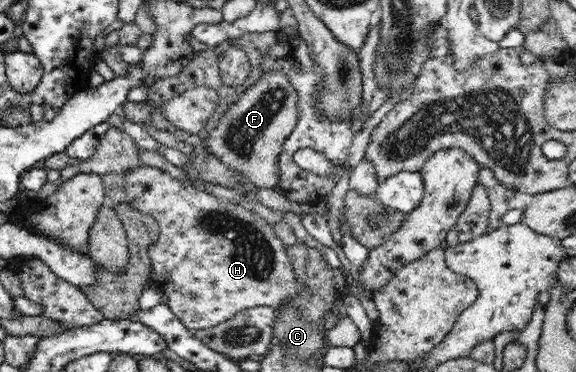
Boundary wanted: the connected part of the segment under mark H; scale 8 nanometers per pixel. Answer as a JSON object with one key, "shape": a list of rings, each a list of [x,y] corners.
{"shape":[[[148,165],[128,171],[124,182],[125,202],[152,217],[159,226],[159,236],[148,250],[154,287],[167,297],[172,313],[191,331],[214,327],[247,308],[270,306],[277,309],[298,295],[301,285],[286,254],[287,246],[276,235],[274,226],[253,210],[246,210],[234,201],[217,199],[193,186],[183,186],[167,171]]]}

